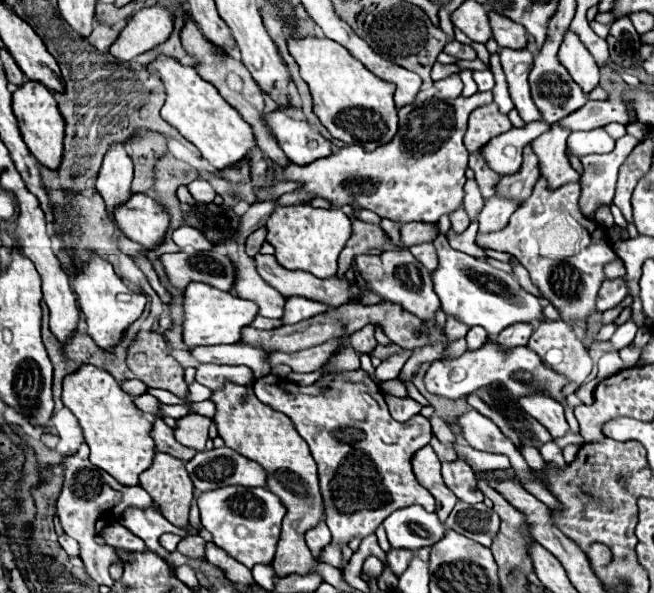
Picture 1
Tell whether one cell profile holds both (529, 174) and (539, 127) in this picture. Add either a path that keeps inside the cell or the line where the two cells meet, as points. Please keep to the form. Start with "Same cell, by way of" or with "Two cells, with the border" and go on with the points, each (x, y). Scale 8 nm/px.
Two cells, with the border (501, 176), (515, 175), (517, 172), (519, 172), (519, 170), (522, 168), (523, 163), (523, 148), (525, 148), (527, 144), (532, 143)

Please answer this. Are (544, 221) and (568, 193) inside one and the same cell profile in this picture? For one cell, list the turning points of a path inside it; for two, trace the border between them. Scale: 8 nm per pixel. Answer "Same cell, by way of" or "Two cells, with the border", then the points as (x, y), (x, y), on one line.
Same cell, by way of (559, 211)

